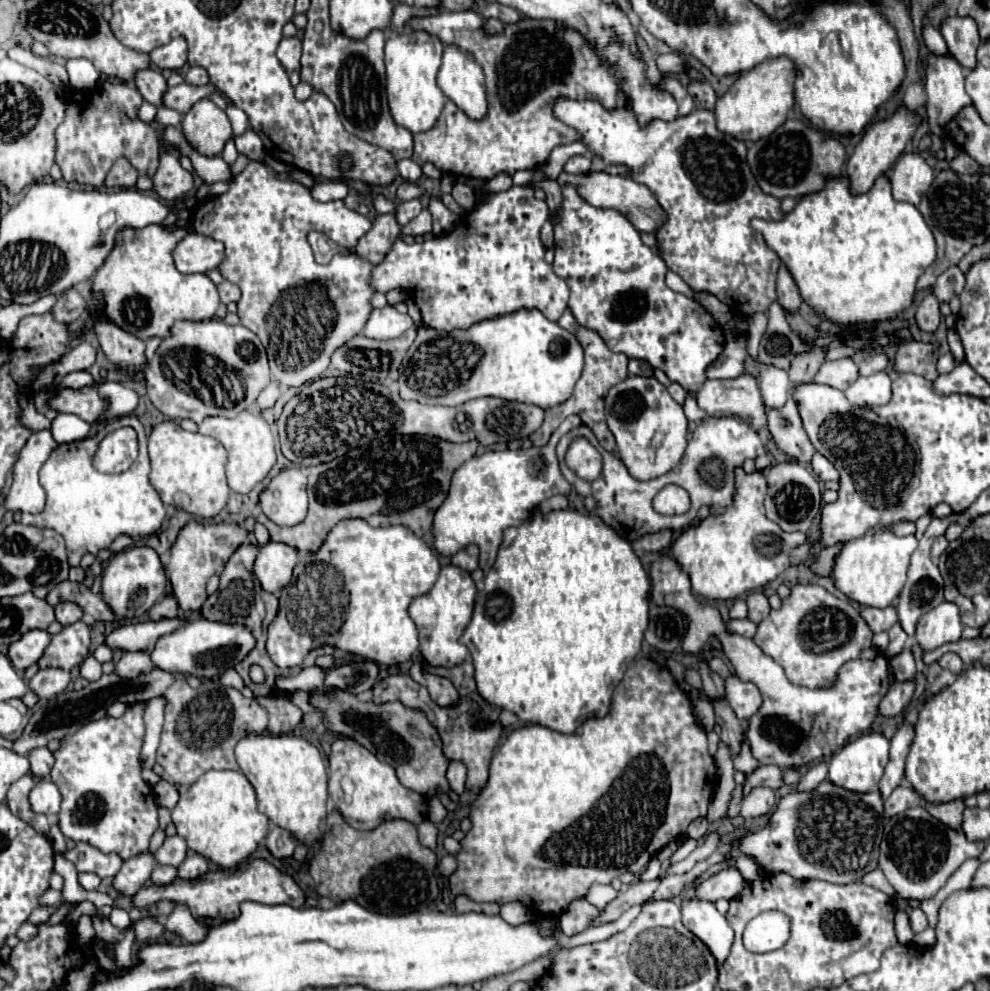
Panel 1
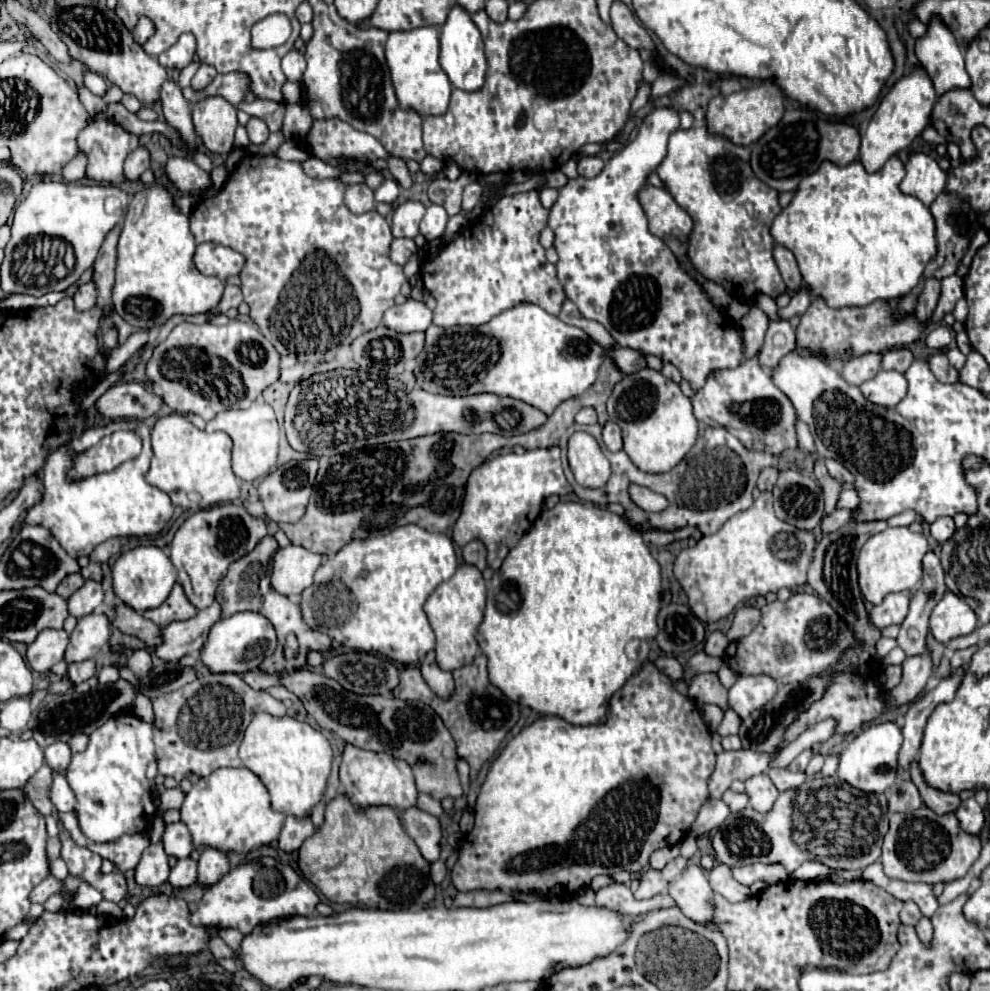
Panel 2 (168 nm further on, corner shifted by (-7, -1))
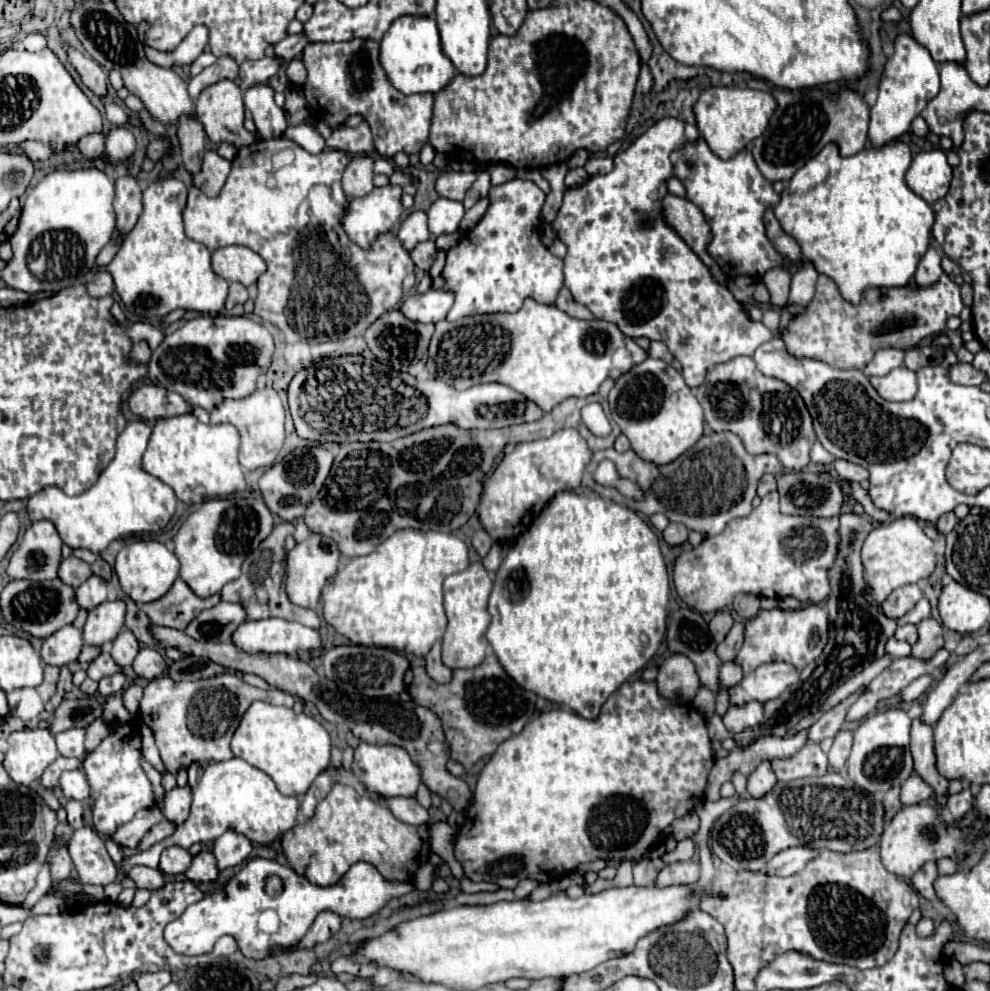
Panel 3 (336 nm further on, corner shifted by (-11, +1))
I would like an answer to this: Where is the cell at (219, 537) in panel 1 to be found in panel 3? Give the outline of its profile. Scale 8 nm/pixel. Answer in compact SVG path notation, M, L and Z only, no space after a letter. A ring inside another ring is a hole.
M215 498L203 502L199 510L189 514L175 534L175 556L181 562L181 578L201 598L221 592L221 588L241 574L241 564L251 552L251 544L259 546L273 530L273 514L261 498Z

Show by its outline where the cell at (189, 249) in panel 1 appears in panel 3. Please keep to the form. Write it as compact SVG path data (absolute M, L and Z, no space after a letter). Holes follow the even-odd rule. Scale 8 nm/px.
M225 246L213 252L213 270L227 282L251 286L267 270L265 260L247 246Z

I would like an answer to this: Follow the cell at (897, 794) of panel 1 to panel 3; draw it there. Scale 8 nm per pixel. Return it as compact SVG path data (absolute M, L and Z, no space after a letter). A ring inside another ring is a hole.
M911 774L903 784L901 784L901 802L903 806L913 806L913 804L921 804L933 798L933 790L931 786L927 786L927 782L923 782L923 778L919 778L917 774Z

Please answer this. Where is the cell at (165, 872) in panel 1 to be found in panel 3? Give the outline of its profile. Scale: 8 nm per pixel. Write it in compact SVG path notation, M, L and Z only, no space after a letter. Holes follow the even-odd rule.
M201 850L193 858L193 864L185 872L185 876L189 880L197 882L197 884L201 884L201 882L213 882L213 880L217 880L217 874L219 874L219 868L217 868L215 856L209 850Z

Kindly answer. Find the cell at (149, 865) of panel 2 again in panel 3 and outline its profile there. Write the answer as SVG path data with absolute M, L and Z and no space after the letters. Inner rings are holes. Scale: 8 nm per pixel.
M171 846L171 848L163 850L159 868L165 874L181 874L191 866L191 860L193 860L193 856L189 854L189 850L185 850L181 846Z

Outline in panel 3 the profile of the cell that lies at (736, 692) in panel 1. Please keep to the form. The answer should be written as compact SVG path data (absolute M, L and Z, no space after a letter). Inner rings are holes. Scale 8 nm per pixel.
M773 662L763 664L755 668L751 674L747 674L741 684L731 688L731 704L745 704L751 700L767 702L771 698L777 698L787 690L787 686L795 684L799 680L799 670L795 666L785 662Z

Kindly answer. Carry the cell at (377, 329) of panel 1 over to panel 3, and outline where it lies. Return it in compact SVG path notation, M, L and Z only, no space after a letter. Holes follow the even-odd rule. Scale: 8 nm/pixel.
M429 288L425 294L409 294L401 306L401 312L415 322L439 322L447 316L455 296L449 290Z

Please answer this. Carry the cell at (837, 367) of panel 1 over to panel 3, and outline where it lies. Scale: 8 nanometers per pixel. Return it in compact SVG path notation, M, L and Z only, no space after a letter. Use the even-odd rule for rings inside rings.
M879 350L869 366L863 368L865 376L885 376L893 368L903 366L905 350Z

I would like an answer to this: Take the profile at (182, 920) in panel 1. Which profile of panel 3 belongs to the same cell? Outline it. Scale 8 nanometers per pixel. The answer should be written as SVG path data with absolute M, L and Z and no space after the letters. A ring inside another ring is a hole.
M227 830L223 836L215 840L213 854L217 858L219 870L225 870L229 866L241 864L251 854L251 842L243 834Z

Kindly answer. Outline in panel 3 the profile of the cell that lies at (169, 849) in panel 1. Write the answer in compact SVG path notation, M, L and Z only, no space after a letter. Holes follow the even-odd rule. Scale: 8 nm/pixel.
M189 784L183 786L183 788L175 786L173 790L167 790L165 798L163 798L165 818L175 822L175 824L183 824L187 820L187 816L189 816L191 794L193 794L193 788Z

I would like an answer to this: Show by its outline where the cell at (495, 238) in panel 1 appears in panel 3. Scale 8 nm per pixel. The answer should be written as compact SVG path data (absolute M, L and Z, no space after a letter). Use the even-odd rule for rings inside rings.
M509 180L505 184L493 186L489 194L489 208L477 226L467 232L461 242L447 252L447 262L443 268L445 290L455 292L455 304L447 314L447 320L459 320L473 314L495 314L495 312L517 312L525 298L533 298L541 304L553 304L559 288L563 286L563 260L555 258L543 244L539 236L541 228L541 206L545 202L545 192L531 180Z

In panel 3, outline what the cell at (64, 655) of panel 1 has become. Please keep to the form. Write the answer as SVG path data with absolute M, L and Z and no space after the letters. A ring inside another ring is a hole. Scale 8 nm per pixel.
M107 600L89 612L89 618L83 628L85 644L103 646L111 642L125 622L125 602L123 600Z

